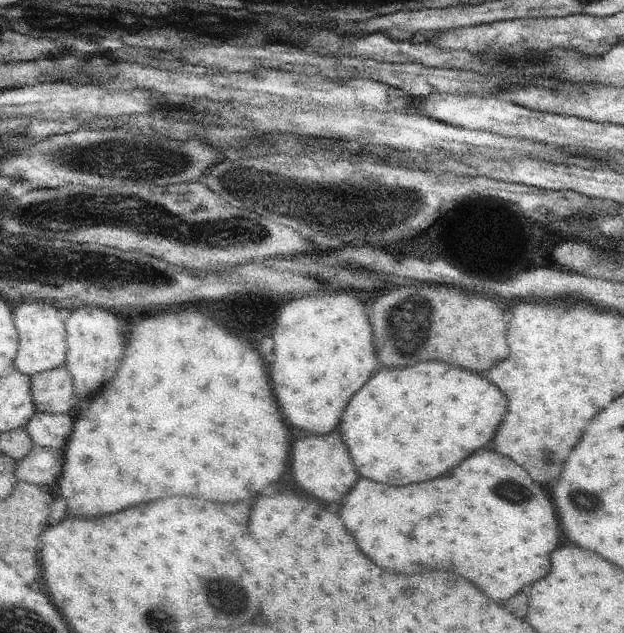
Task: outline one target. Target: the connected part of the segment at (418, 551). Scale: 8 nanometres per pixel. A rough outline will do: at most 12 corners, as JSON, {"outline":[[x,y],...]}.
{"outline":[[494,450],[340,518],[378,568],[458,570],[494,602],[560,540],[544,488]]}

